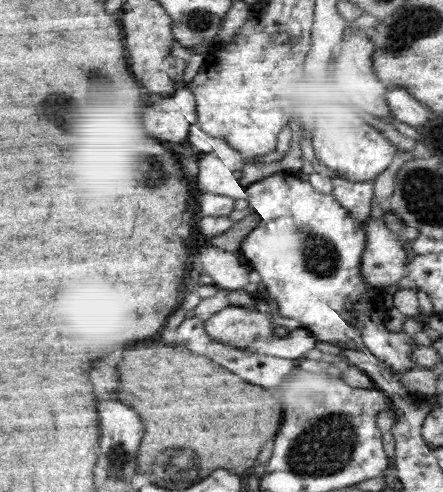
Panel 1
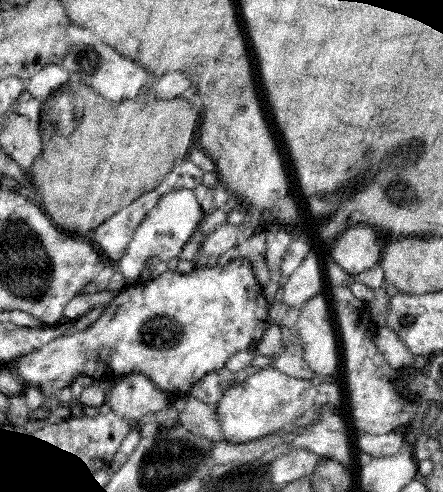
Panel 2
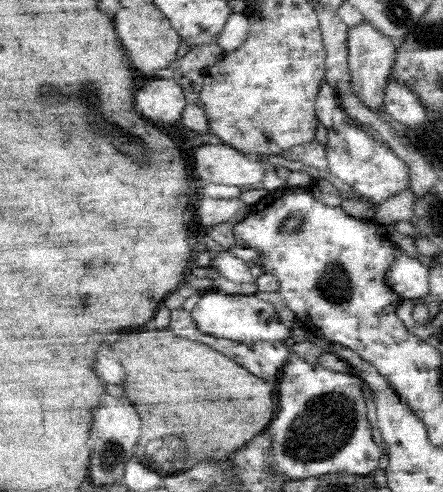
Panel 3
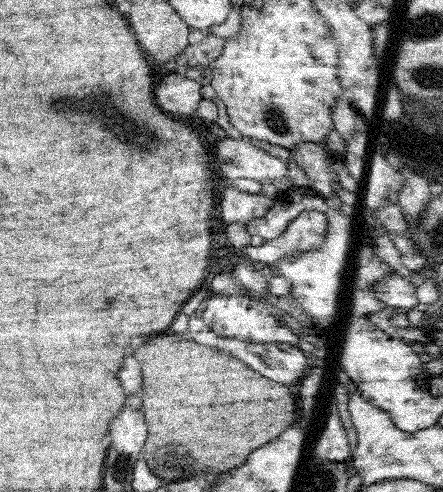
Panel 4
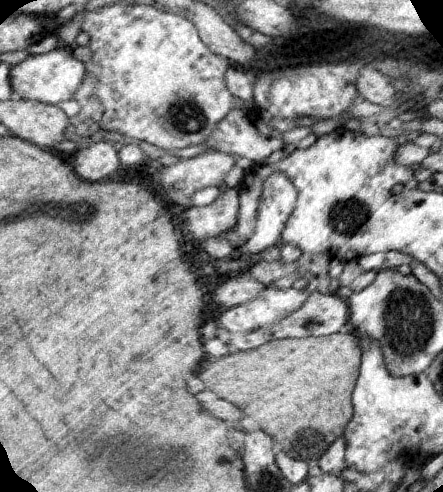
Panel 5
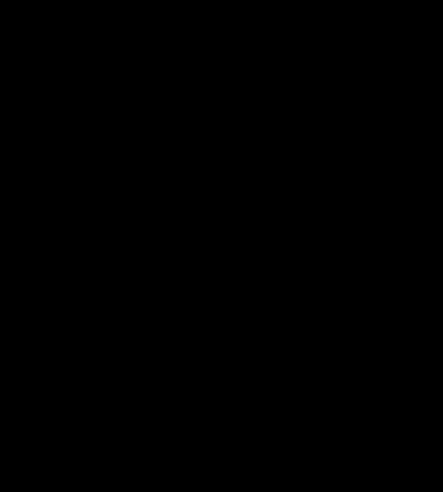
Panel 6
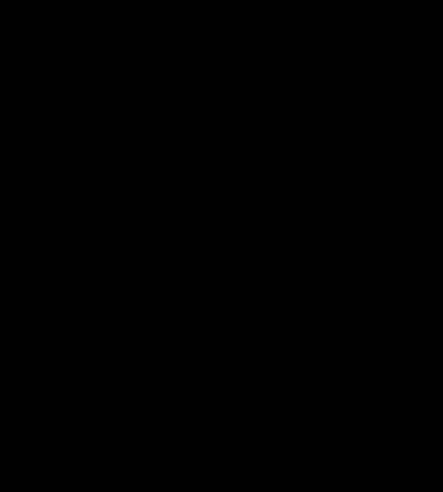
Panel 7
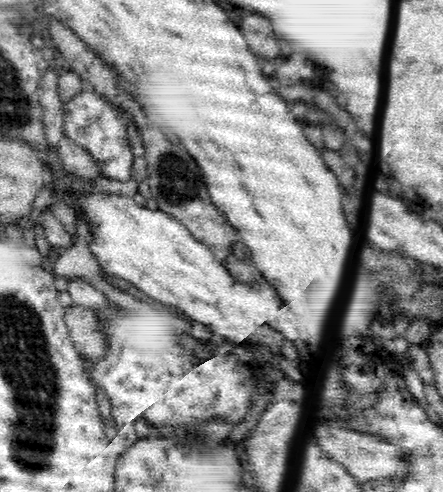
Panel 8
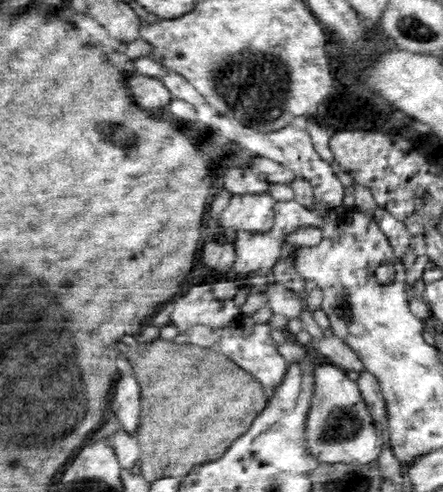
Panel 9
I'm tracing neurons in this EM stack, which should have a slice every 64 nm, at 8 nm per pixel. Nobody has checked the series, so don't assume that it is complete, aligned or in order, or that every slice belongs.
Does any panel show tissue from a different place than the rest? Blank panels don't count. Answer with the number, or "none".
8

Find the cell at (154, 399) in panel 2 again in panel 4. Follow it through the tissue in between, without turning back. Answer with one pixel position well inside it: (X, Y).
(401, 295)

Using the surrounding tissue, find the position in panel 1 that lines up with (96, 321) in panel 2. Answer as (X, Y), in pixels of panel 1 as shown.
(356, 354)

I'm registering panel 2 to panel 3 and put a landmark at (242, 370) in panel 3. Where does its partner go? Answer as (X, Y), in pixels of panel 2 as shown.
(112, 213)

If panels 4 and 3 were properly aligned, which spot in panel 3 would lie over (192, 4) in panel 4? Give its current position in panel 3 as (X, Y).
(181, 10)

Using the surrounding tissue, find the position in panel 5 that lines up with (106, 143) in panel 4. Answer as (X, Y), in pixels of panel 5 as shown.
(58, 231)

